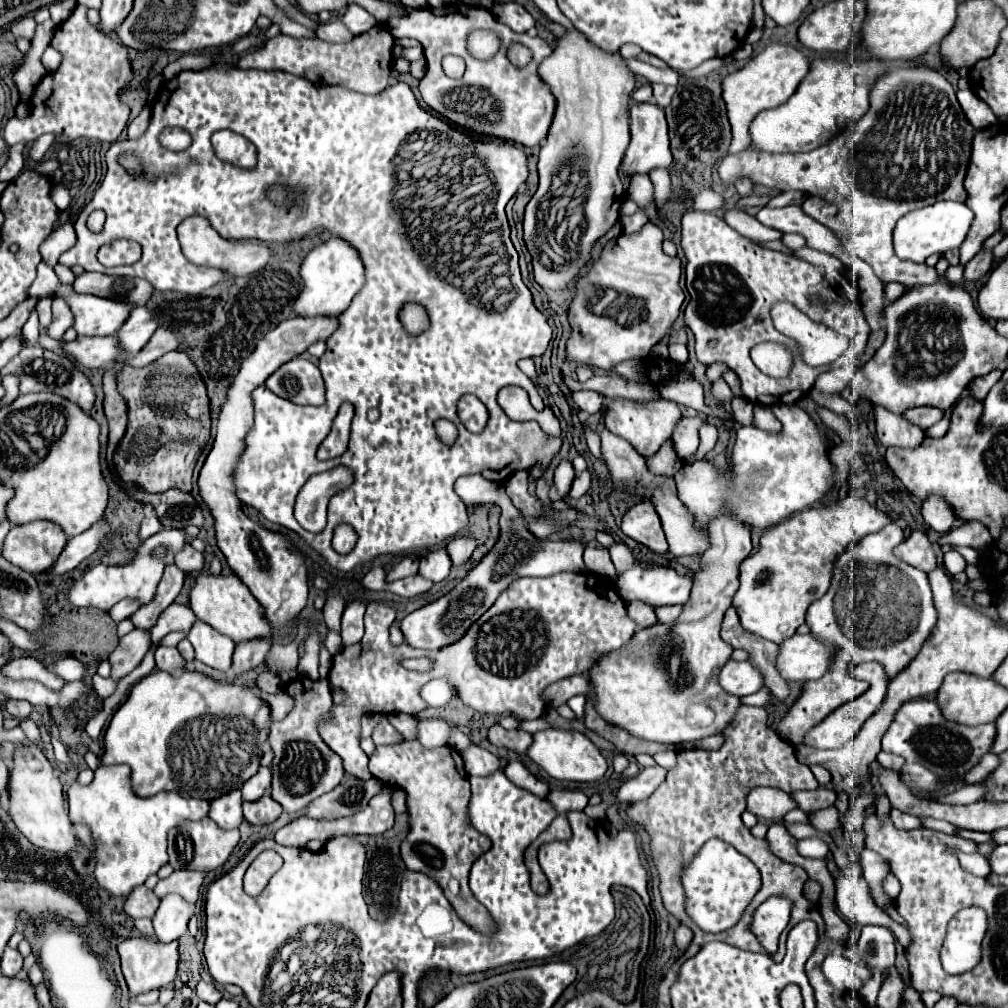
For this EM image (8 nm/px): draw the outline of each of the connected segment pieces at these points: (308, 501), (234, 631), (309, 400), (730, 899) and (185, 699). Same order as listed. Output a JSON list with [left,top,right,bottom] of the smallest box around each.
[[294,467,352,531],[190,573,270,643],[264,357,326,405],[680,839,760,931],[102,663,300,801]]

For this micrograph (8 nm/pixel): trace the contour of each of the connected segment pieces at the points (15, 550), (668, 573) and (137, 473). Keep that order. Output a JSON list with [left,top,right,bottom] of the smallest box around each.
[[2,521,68,573],[616,567,692,607],[114,351,212,493]]

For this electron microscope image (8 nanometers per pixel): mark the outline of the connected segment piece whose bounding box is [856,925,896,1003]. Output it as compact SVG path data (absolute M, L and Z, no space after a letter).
M866 925L862 929L862 937L860 937L856 949L858 949L860 957L872 967L872 979L862 985L860 993L866 1003L876 1003L880 983L882 983L888 967L892 967L894 959L896 959L894 935L888 927Z

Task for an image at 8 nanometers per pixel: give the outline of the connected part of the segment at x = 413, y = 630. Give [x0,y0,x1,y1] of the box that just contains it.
[400,475,588,649]

